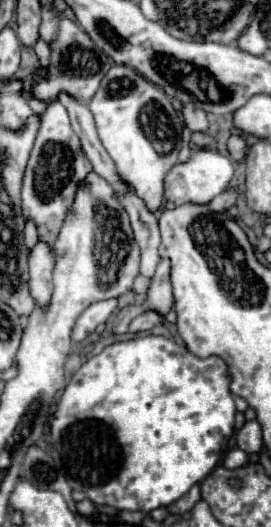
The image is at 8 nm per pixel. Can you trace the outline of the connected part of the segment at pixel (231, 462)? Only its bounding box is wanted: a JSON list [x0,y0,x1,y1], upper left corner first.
[224,449,248,469]

